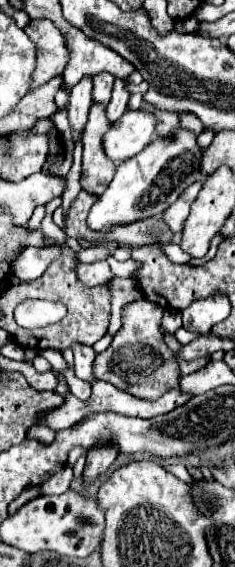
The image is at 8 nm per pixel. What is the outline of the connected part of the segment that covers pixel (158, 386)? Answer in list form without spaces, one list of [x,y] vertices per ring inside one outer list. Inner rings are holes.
[[[140,299],[132,305],[128,305],[124,309],[124,317],[122,317],[122,329],[114,335],[112,345],[96,355],[94,361],[94,379],[102,379],[106,383],[116,385],[122,391],[128,391],[136,397],[142,399],[156,399],[162,393],[166,393],[168,389],[176,387],[180,383],[180,371],[178,371],[178,363],[172,355],[172,351],[166,347],[162,333],[160,333],[160,319],[162,319],[164,309],[154,305],[148,299]],[[124,359],[140,359],[134,363],[122,363]]]

